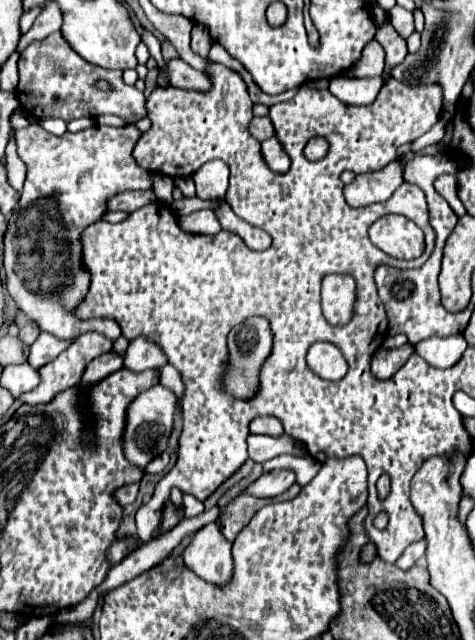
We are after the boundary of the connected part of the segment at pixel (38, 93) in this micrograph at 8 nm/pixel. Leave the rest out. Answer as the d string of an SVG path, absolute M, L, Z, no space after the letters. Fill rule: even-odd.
M53 33L45 37L45 41L31 43L19 57L19 85L17 99L25 113L33 119L49 119L59 117L63 121L73 121L81 117L99 117L99 115L117 115L127 123L133 123L145 117L145 97L137 87L125 85L121 71L109 71L97 65L87 63L77 57L73 49L63 41L61 33ZM97 79L105 79L111 83L111 91L97 91L93 83Z

